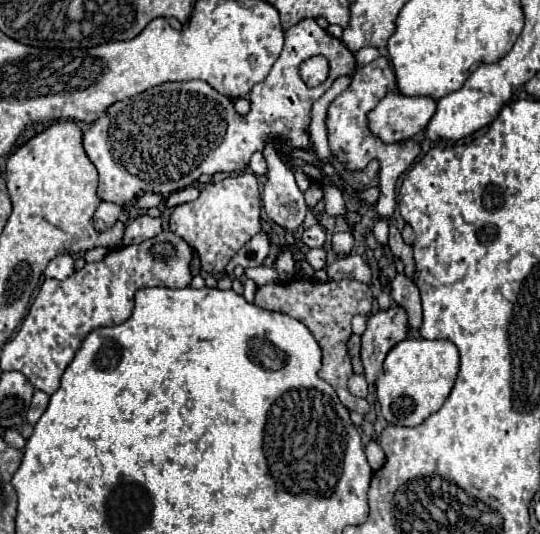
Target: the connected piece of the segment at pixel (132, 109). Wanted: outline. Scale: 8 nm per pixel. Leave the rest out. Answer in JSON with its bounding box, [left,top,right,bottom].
[84,19,356,205]

